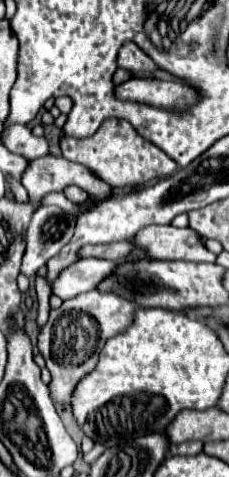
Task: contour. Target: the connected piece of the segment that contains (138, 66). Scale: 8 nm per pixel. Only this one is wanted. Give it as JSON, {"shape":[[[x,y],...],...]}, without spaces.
{"shape":[[[127,43],[119,53],[119,67],[133,71],[137,77],[151,77],[151,71],[157,69],[153,61],[135,45]]]}

